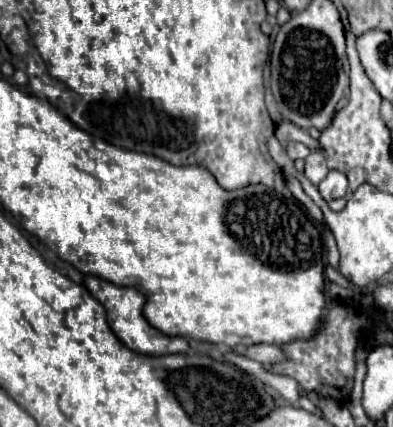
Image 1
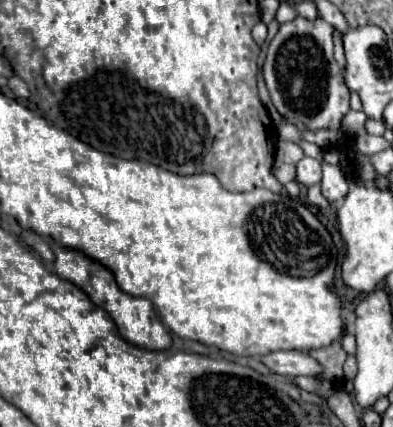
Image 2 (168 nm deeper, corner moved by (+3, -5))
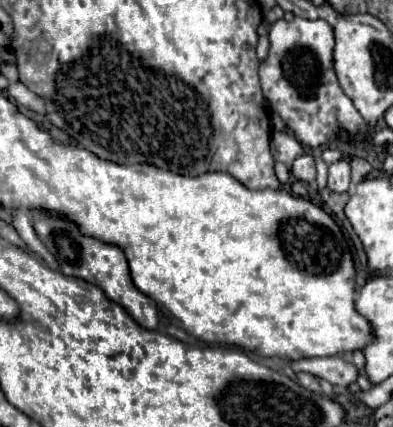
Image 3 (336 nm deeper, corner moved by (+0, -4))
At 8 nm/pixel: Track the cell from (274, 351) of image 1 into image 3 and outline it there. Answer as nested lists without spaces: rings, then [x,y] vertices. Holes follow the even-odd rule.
[[[334,355],[334,357],[306,357],[306,359],[296,359],[290,363],[290,367],[300,373],[310,373],[316,375],[320,379],[326,379],[332,385],[350,385],[352,381],[356,381],[358,377],[358,369],[350,363],[344,361],[342,357]]]

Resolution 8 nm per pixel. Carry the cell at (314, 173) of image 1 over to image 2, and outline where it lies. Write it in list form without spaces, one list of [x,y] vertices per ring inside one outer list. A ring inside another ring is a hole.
[[[309,156],[297,162],[297,178],[299,184],[303,186],[313,186],[321,182],[321,164]]]

